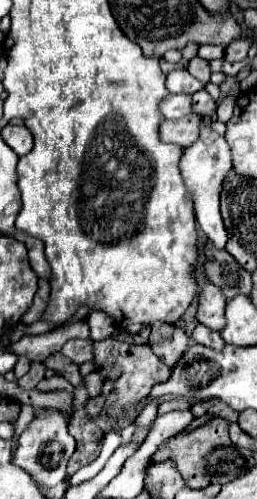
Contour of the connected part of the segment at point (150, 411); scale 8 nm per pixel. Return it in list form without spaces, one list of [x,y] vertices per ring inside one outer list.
[[[153,401],[151,405],[147,405],[147,407],[143,409],[143,413],[141,413],[141,415],[135,419],[137,429],[141,429],[141,427],[149,425],[151,421],[155,421],[155,417],[157,417],[157,407],[159,407],[159,403],[157,403],[157,401]]]

